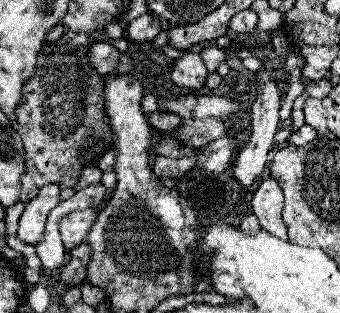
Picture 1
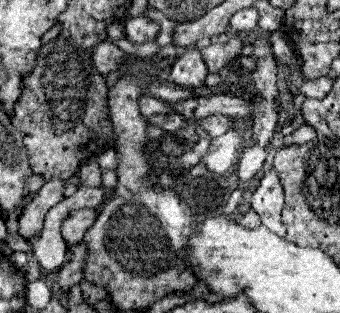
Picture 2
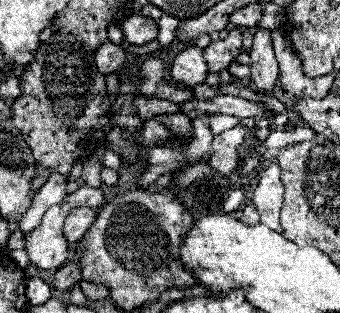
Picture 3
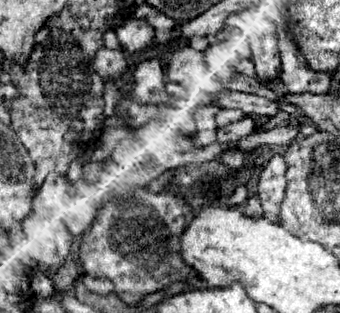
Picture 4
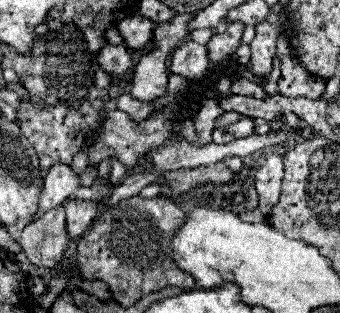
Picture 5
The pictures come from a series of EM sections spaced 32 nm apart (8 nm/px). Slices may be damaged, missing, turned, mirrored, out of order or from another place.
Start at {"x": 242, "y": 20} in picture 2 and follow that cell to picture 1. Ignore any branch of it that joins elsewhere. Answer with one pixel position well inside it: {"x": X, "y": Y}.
{"x": 243, "y": 23}

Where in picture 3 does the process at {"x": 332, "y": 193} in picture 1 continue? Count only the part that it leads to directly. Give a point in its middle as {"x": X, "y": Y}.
{"x": 331, "y": 203}

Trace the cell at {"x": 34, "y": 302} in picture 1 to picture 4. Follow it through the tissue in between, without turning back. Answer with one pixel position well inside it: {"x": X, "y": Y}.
{"x": 42, "y": 286}

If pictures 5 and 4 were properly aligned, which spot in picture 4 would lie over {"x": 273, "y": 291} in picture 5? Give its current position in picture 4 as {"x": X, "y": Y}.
{"x": 277, "y": 287}

